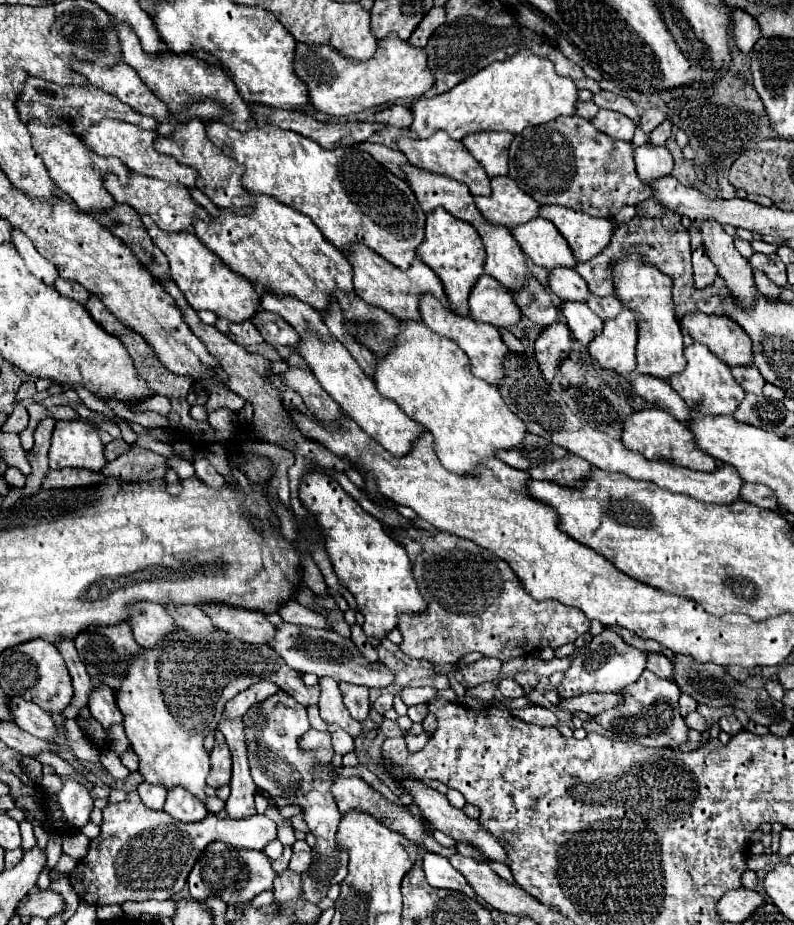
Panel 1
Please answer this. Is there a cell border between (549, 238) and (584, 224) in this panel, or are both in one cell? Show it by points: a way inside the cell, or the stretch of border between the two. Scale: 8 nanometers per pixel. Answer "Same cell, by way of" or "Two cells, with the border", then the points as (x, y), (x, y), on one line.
Two cells, with the border (539, 216), (551, 222), (552, 226), (555, 226), (556, 230), (563, 235), (568, 246), (571, 248), (573, 257), (578, 262)

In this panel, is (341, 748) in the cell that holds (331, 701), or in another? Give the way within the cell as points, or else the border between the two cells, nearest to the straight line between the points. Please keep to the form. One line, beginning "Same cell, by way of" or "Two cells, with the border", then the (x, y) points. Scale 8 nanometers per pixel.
Two cells, with the border (328, 724), (338, 725), (339, 727), (341, 727), (341, 729), (347, 731), (347, 733), (349, 733), (349, 735), (351, 735), (351, 737), (354, 738)

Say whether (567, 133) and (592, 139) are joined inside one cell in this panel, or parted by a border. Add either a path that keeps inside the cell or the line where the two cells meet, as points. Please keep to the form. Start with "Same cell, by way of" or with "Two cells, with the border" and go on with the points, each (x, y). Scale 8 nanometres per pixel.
Same cell, by way of (581, 134)

